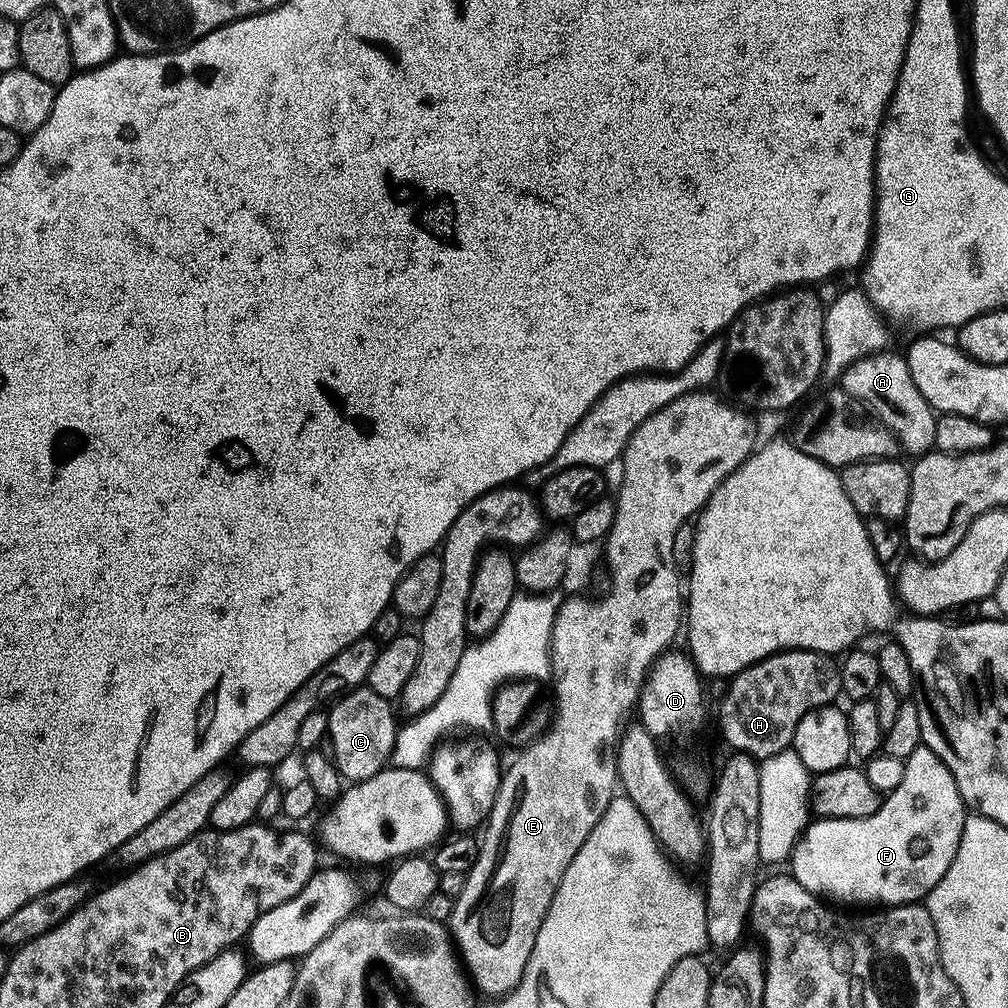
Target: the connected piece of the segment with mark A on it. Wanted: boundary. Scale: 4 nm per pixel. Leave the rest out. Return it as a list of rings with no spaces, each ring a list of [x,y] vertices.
[[[879,352],[877,356],[867,356],[854,362],[854,366],[843,374],[842,388],[895,434],[905,453],[919,458],[935,449],[938,413],[915,385],[907,359],[903,355],[895,356],[894,352]]]

